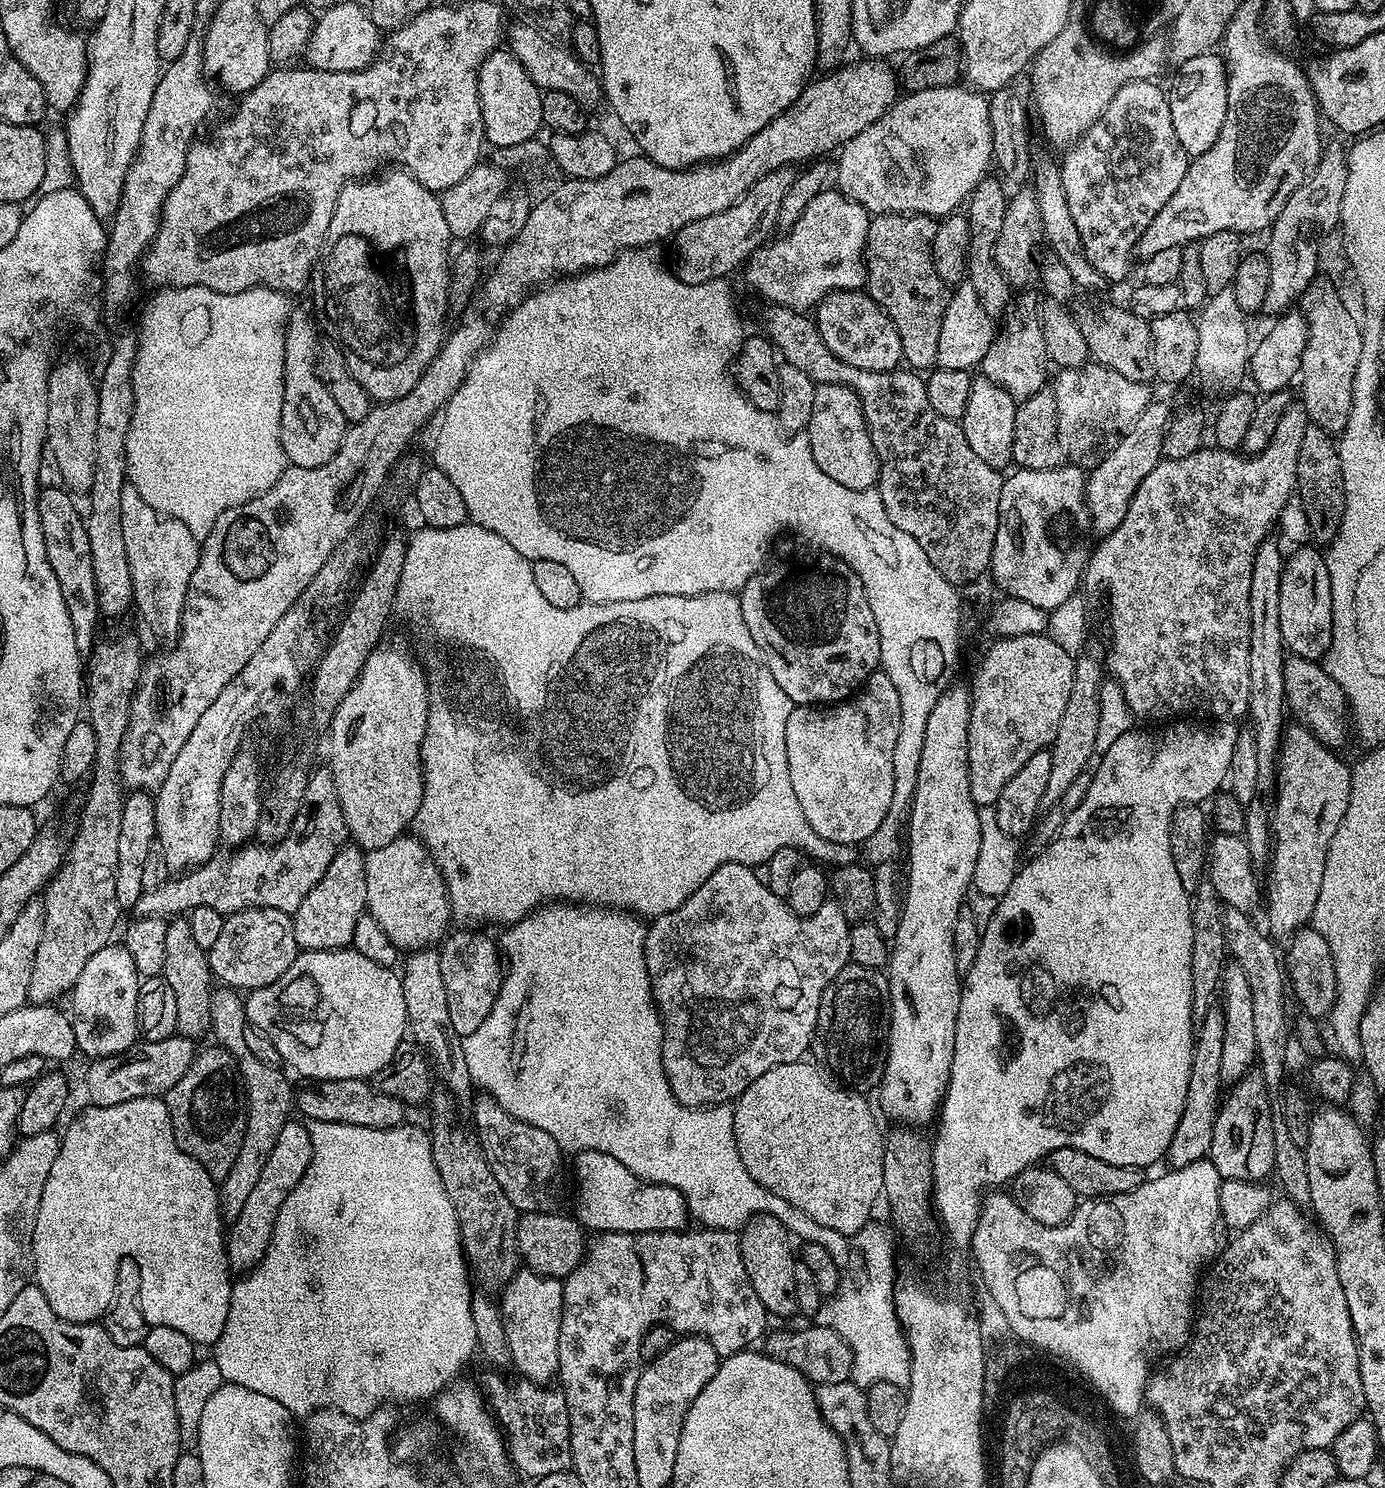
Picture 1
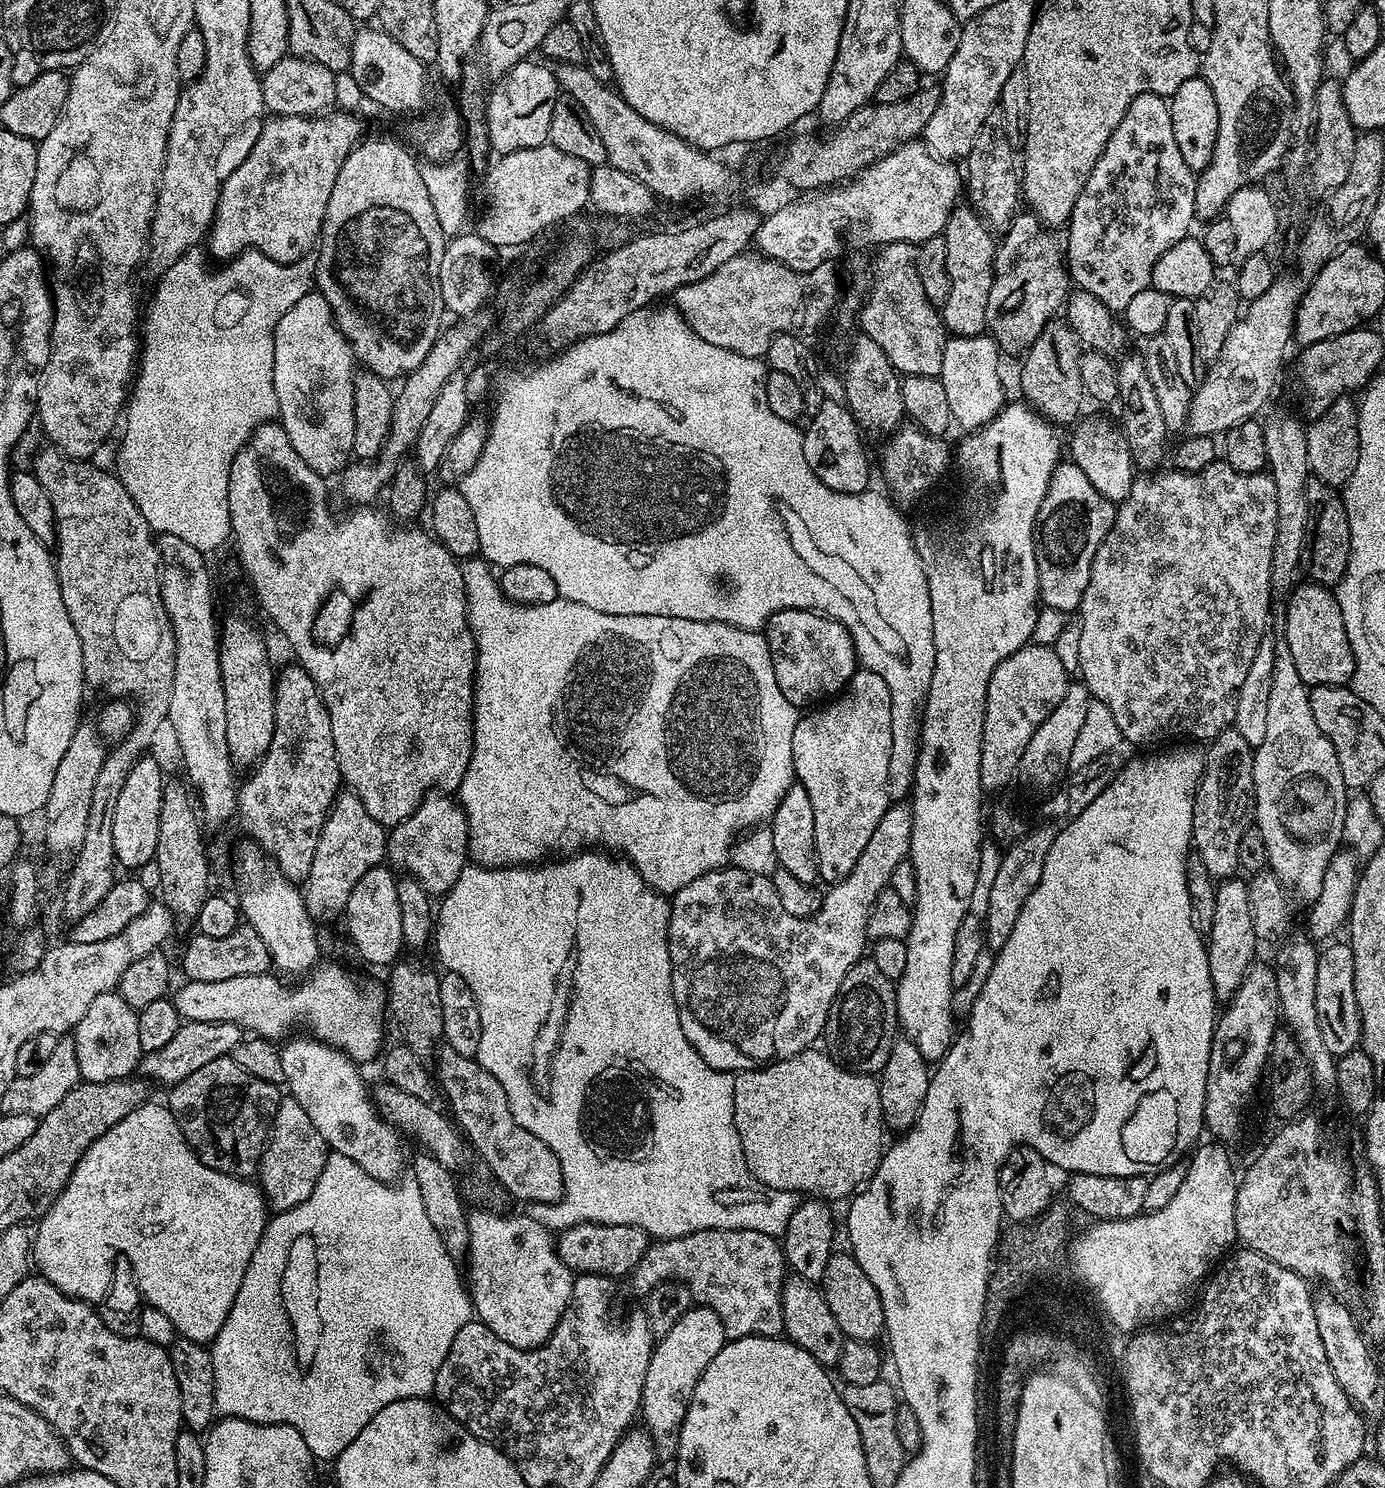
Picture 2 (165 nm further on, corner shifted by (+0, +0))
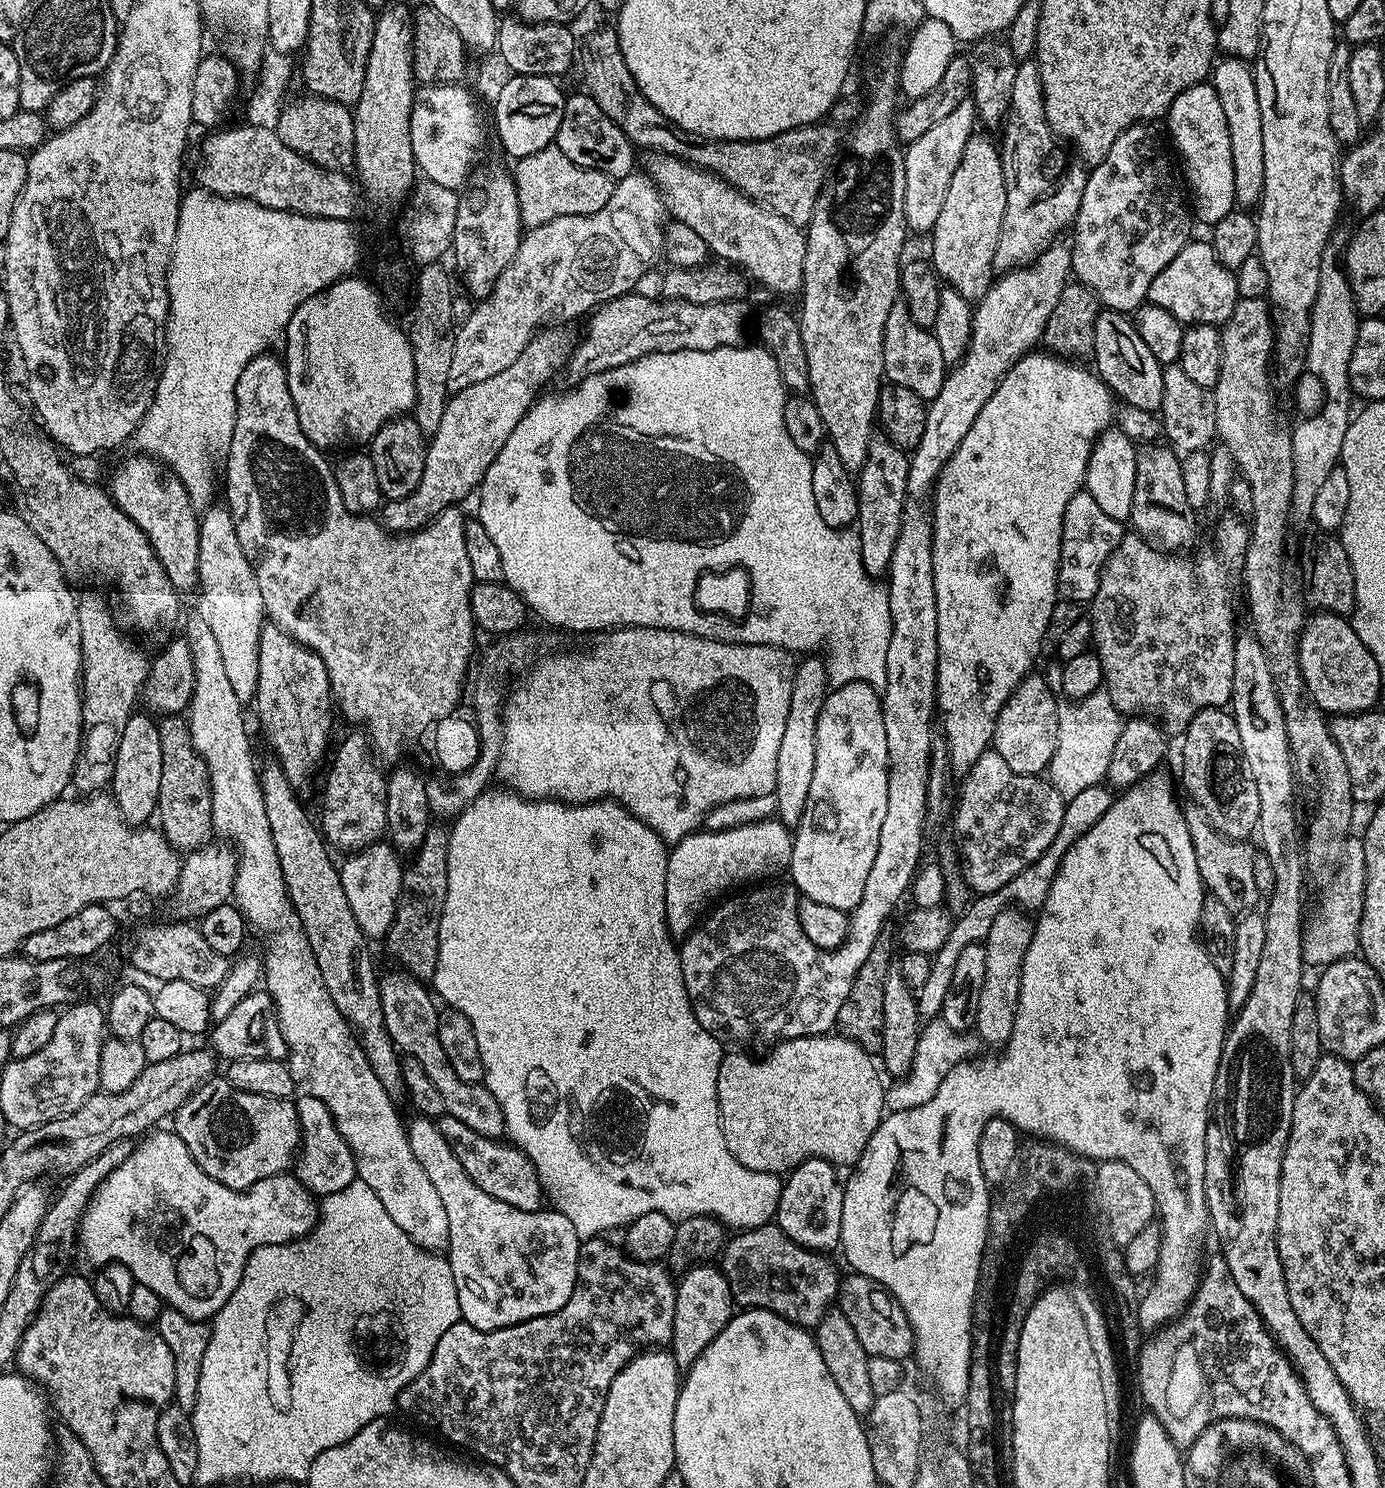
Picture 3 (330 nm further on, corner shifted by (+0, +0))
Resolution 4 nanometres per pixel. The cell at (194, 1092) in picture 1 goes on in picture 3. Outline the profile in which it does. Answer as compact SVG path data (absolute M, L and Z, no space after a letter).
M213 1078L208 1080L201 1088L196 1091L193 1096L186 1098L186 1102L174 1114L174 1130L178 1134L178 1138L182 1142L186 1142L186 1150L189 1156L194 1158L194 1162L198 1166L202 1166L202 1170L206 1174L210 1174L212 1180L222 1182L222 1186L233 1188L239 1192L243 1192L246 1188L252 1188L254 1182L262 1182L263 1180L270 1180L279 1177L281 1174L293 1167L294 1161L298 1155L300 1147L300 1123L298 1122L298 1110L295 1103L291 1099L283 1100L282 1098L270 1098L262 1094L246 1094L246 1090L238 1090L234 1086L230 1086L230 1082L226 1078Z

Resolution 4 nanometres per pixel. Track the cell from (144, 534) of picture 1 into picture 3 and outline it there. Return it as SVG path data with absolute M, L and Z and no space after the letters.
M192 614L182 636L188 641L194 662L194 690L186 709L190 738L194 750L198 750L208 767L212 791L212 827L219 835L221 832L225 836L221 837L236 853L236 881L232 891L234 903L243 914L249 929L256 931L257 928L262 935L268 936L268 945L262 951L262 980L265 985L268 983L266 991L272 997L275 1027L276 1024L280 1027L280 1036L288 1047L286 1063L290 1074L303 1095L322 1098L322 1102L326 1102L337 1130L342 1138L346 1138L354 1154L357 1177L366 1182L366 1186L374 1190L376 1200L386 1206L386 1216L394 1218L394 1223L402 1226L405 1236L412 1239L419 1248L443 1253L450 1242L450 1222L446 1219L442 1198L438 1198L438 1190L434 1190L426 1170L422 1170L418 1158L414 1158L414 1150L410 1150L405 1121L400 1121L400 1116L396 1113L397 1101L391 1100L386 1090L382 1090L382 1082L378 1082L370 1062L366 1062L366 1054L356 1041L355 1032L346 1018L342 1018L338 1006L334 1006L334 998L330 998L330 990L326 990L326 982L322 982L322 970L318 970L314 950L310 950L310 942L288 896L282 866L278 862L278 850L274 846L274 834L270 834L270 818L266 818L266 802L262 802L258 763L252 757L248 728L240 713L242 701L238 694L234 694L234 686L230 686L228 681L222 654L218 650L218 638L210 634L210 626L206 626L199 614Z

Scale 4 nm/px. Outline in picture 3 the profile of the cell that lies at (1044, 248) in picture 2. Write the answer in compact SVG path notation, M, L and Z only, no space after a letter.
M1035 59L1018 63L1003 132L1004 137L999 137L998 147L1006 182L1006 214L1002 214L998 250L994 250L992 263L993 269L1000 274L1032 263L1053 244L1059 237L1056 235L1067 224L1069 227L1075 221L1089 174L1089 169L1073 159L1069 149L1048 125L1040 67Z

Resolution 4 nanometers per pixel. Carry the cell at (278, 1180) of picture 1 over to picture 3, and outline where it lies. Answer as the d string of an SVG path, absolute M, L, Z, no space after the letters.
M303 1094L295 1097L300 1123L300 1147L294 1161L295 1179L306 1186L311 1195L323 1198L330 1194L338 1194L338 1190L346 1190L356 1179L356 1159L342 1134L337 1130L334 1118L322 1102L322 1098L314 1098Z

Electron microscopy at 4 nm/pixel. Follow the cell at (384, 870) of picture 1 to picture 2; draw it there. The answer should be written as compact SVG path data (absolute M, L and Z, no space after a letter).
M440 794L425 796L424 801L414 810L414 814L410 814L410 818L406 818L388 832L386 860L397 873L408 878L415 878L433 897L440 898L445 892L449 892L454 882L458 882L470 857L468 855L468 823L463 806L453 797L451 800L448 796L436 795Z

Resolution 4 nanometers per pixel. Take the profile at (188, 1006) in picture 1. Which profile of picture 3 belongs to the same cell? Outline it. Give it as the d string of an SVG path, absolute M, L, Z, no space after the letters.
M183 715L166 716L159 721L158 742L162 742L162 783L158 786L156 807L158 827L175 852L196 852L214 840L208 767L198 750L194 750L188 722Z

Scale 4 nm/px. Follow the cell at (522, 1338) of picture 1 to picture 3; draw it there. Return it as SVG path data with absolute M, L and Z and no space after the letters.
M419 1114L413 1117L406 1124L410 1150L414 1150L414 1158L418 1158L422 1170L426 1170L434 1190L438 1190L438 1198L442 1198L442 1207L450 1222L450 1242L446 1258L450 1262L450 1270L454 1270L454 1286L458 1290L458 1306L463 1323L483 1332L493 1332L499 1328L512 1328L530 1318L549 1316L566 1306L576 1285L578 1254L582 1243L570 1218L555 1210L518 1210L518 1206L490 1198L490 1194L478 1190L478 1186L470 1182L470 1174L466 1174L462 1162L454 1158L454 1150L450 1150L446 1138L442 1138L439 1123Z

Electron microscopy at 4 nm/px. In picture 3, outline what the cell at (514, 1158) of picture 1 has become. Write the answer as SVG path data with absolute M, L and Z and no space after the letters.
M393 969L379 977L379 1000L382 1002L383 1020L391 1040L403 1055L411 1055L421 1063L423 1070L430 1077L430 1082L441 1093L447 1115L465 1122L466 1126L484 1137L499 1139L505 1133L505 1120L498 1100L483 1084L463 1082L450 1066L446 1050L438 1039L437 1018L440 1012L434 1004L435 999L431 991L423 981L403 969Z

